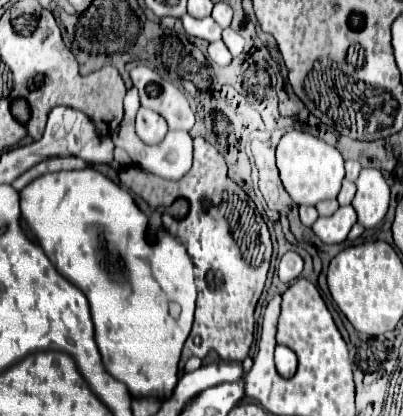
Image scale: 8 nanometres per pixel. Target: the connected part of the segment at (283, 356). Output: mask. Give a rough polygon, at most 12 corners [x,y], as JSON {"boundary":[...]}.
{"boundary":[[287,346],[275,348],[275,366],[283,378],[297,370],[297,356]]}

